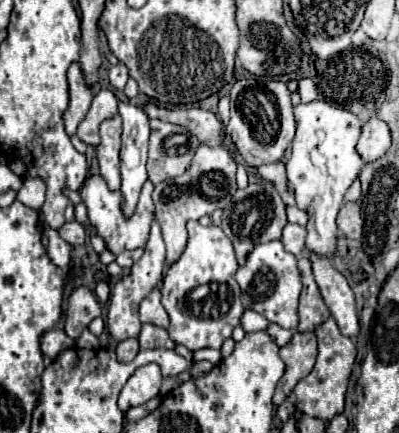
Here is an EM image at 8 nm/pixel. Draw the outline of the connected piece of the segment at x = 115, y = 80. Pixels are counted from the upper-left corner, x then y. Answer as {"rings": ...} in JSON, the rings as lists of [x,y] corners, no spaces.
{"rings":[[[122,62],[110,68],[110,84],[112,84],[116,90],[124,90],[126,80],[128,80],[128,68],[126,68]]]}

